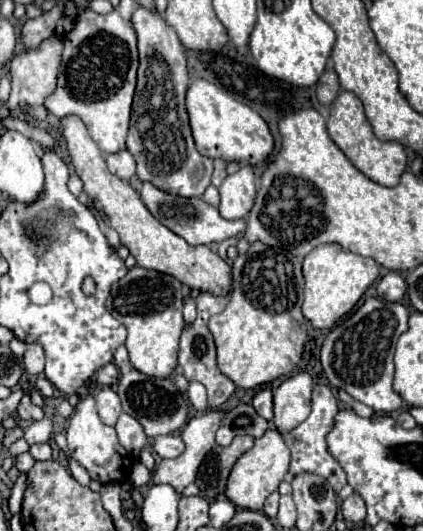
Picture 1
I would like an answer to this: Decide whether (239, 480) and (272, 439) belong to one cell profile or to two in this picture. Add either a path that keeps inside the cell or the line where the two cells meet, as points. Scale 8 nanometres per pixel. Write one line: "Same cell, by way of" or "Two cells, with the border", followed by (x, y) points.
Same cell, by way of (253, 478)

